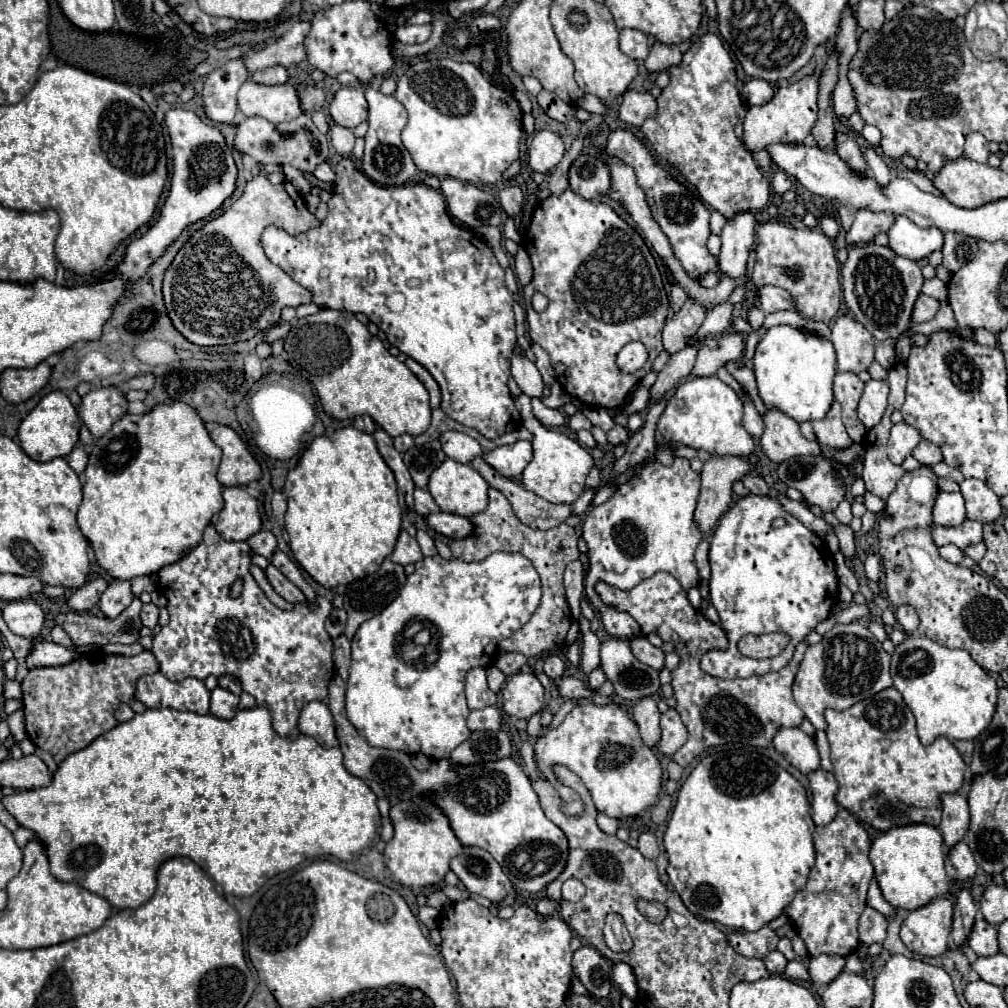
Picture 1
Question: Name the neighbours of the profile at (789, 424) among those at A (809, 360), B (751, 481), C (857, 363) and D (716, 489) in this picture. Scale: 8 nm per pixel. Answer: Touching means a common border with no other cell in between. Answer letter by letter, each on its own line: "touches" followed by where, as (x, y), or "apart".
A: touches (784, 413)
B: apart
C: apart
D: apart

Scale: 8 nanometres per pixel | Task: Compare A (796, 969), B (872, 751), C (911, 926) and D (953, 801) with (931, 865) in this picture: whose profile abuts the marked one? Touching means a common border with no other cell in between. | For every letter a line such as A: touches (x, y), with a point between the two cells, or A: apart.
A: apart
B: touches (910, 823)
C: touches (927, 903)
D: touches (942, 838)

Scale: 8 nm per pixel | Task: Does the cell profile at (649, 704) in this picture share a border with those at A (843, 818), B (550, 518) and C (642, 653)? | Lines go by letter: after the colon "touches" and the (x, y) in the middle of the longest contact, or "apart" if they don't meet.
A: apart
B: apart
C: apart

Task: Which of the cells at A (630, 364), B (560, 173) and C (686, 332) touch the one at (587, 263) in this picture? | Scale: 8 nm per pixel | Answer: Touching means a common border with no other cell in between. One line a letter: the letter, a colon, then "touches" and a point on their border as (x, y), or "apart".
A: touches (644, 362)
B: touches (561, 193)
C: touches (662, 332)

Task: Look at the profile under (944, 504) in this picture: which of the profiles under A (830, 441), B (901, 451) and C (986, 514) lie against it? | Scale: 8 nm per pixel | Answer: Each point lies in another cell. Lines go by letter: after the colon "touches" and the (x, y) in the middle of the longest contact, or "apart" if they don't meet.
A: apart
B: apart
C: touches (964, 504)

